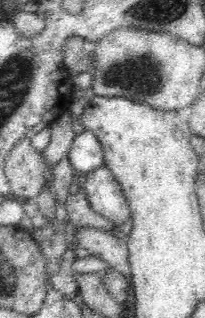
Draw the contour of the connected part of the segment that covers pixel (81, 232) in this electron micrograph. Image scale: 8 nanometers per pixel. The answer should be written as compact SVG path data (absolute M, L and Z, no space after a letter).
M77 228L75 234L76 250L81 254L97 256L109 263L113 269L125 276L130 276L128 243L116 238L112 233L97 228Z

